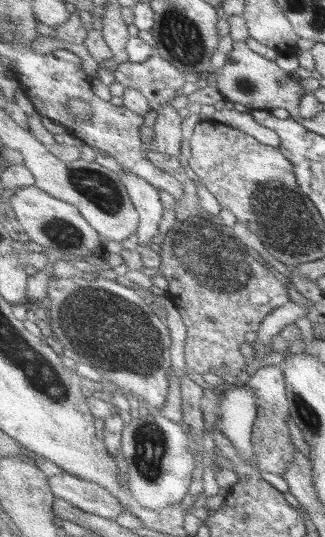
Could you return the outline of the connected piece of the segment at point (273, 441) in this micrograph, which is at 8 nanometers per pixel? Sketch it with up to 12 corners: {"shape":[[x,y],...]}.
{"shape":[[284,366],[248,383],[259,394],[255,467],[284,476],[300,450],[290,432]]}

